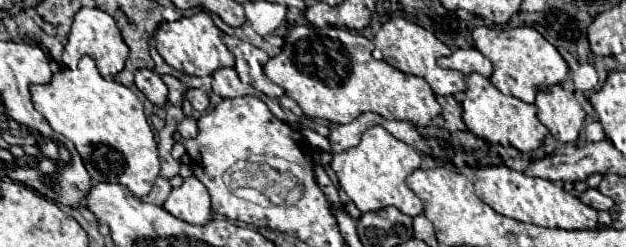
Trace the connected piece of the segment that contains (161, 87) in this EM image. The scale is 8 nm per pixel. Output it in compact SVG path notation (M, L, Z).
M138 70L134 82L152 104L164 106L168 102L168 88L154 70Z

